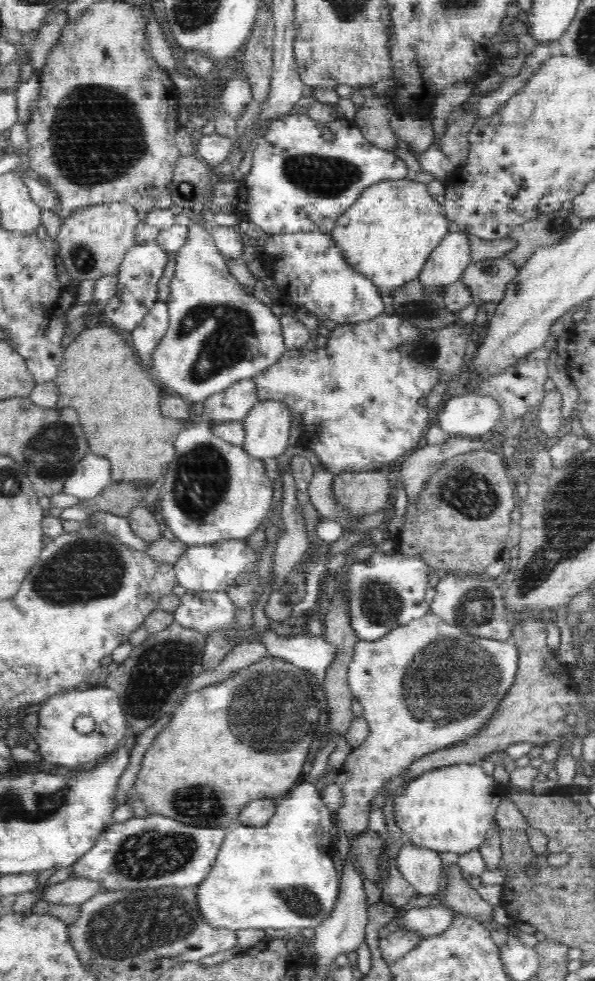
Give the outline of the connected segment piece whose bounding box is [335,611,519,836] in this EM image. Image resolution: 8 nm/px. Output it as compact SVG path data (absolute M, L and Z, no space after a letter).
M434 611L426 612L422 618L411 620L380 639L356 642L347 679L354 692L353 699L363 706L370 736L349 752L335 780L341 792L336 814L348 836L366 832L370 814L368 802L390 776L400 774L424 756L451 748L452 743L476 736L482 730L482 725L496 712L512 686L518 662L519 649L512 639L476 638L460 627L444 622Z

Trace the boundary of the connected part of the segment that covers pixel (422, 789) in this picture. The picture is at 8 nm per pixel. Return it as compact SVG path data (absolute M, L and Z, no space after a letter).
M460 763L429 770L428 772L424 772L424 774L418 775L416 778L411 779L408 783L395 787L394 791L395 823L401 828L406 841L422 849L430 849L436 852L455 852L456 854L462 854L465 852L470 852L470 850L478 849L479 846L484 842L487 830L493 825L496 825L495 814L498 806L500 806L501 799L505 795L503 787L496 782L493 776L486 774L486 772L482 770L481 766L479 767L478 765L468 763Z

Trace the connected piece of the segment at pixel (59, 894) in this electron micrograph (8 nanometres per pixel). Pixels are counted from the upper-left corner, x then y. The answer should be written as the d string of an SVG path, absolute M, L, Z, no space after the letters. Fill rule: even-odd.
M69 878L63 882L44 887L41 900L50 904L84 904L99 891L100 881L92 878Z

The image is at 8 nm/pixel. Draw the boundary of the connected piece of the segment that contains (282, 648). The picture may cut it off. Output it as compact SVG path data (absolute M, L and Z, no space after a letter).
M234 626L222 633L224 633L225 640L234 641L234 646L242 641L250 641L258 637L266 645L268 655L286 659L304 670L311 670L316 680L321 682L321 686L324 683L326 670L330 668L336 656L336 647L326 642L323 635L311 635L308 632L299 631L292 636L280 637L272 632L272 628L264 632L253 630L253 628L236 632Z

